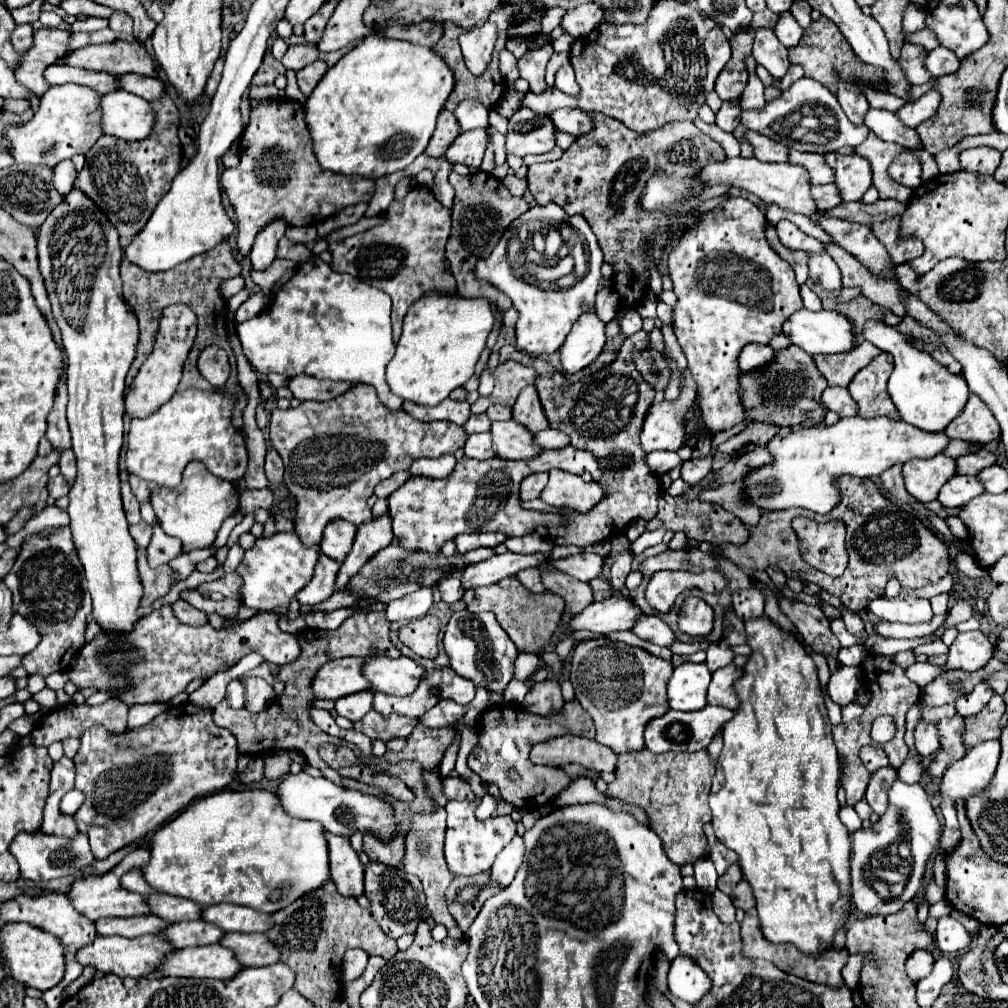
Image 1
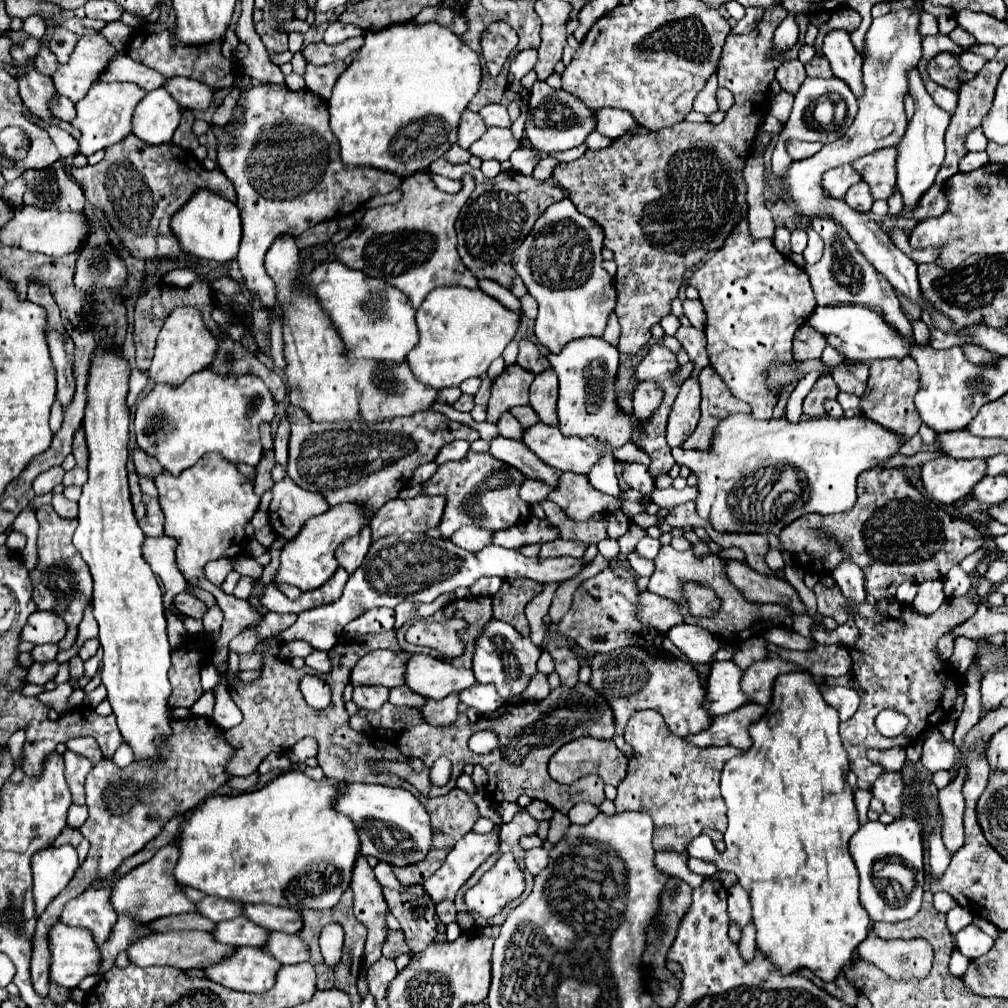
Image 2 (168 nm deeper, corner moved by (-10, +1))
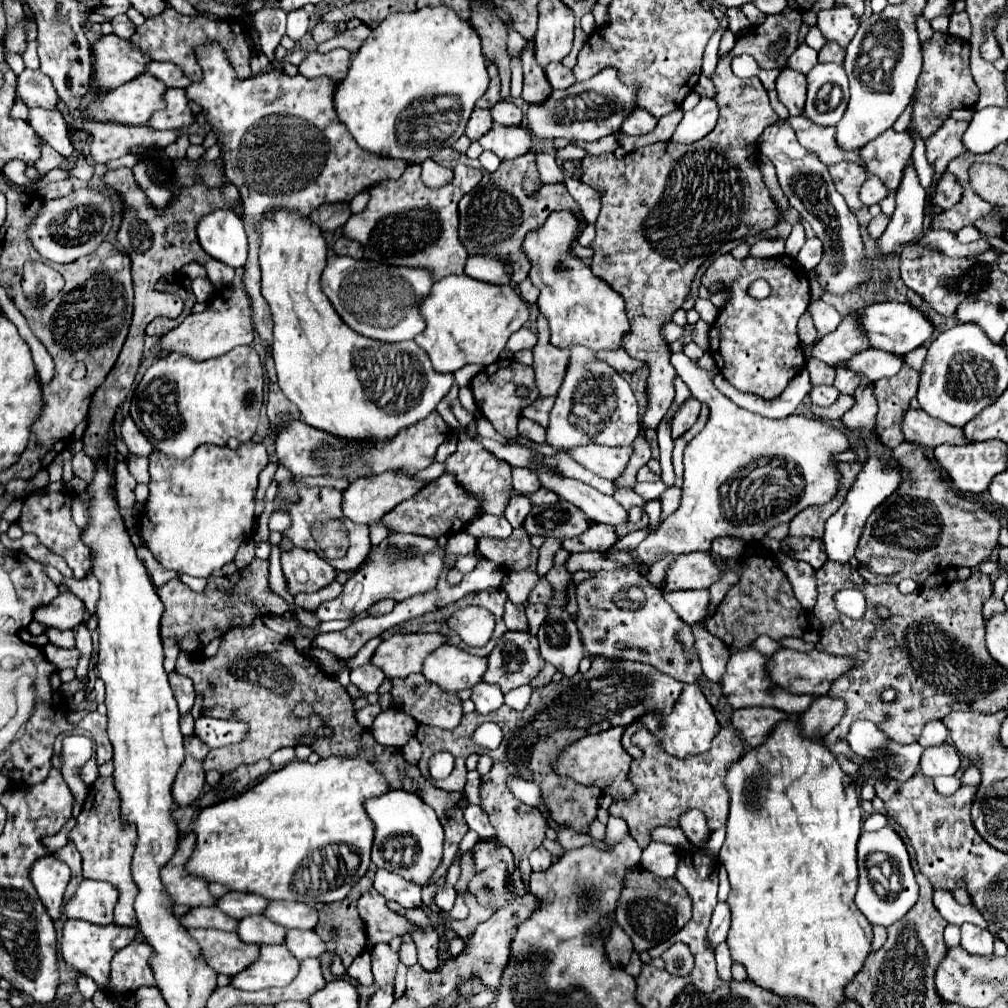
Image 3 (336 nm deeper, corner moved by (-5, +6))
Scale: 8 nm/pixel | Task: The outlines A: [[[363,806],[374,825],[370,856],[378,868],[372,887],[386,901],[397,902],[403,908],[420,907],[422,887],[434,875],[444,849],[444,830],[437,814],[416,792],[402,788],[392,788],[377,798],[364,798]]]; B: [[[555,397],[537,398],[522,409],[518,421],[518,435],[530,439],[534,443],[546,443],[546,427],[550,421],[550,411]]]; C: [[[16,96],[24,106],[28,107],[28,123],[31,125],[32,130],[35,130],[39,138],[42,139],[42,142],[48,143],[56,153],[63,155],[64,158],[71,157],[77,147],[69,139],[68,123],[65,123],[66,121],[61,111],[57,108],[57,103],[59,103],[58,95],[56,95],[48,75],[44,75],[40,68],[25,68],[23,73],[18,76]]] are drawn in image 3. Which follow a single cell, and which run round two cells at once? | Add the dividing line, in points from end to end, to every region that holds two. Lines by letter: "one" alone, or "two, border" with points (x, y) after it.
A: two, border (378, 868), (391, 870), (422, 886)
B: two, border (520, 417), (530, 418), (545, 428)
C: two, border (28, 108), (30, 106), (42, 106), (45, 109), (56, 108)

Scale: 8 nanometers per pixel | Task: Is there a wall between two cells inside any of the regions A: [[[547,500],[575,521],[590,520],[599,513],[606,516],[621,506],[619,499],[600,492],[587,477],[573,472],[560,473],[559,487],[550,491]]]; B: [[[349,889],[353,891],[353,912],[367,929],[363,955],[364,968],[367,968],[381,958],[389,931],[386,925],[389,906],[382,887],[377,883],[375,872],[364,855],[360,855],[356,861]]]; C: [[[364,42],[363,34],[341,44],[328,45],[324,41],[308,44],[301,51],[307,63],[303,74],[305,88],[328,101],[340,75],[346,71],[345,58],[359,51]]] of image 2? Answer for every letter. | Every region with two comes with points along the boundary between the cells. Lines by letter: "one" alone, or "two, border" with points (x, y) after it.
A: one
B: one
C: two, border (343, 60), (335, 59), (323, 65), (307, 63)

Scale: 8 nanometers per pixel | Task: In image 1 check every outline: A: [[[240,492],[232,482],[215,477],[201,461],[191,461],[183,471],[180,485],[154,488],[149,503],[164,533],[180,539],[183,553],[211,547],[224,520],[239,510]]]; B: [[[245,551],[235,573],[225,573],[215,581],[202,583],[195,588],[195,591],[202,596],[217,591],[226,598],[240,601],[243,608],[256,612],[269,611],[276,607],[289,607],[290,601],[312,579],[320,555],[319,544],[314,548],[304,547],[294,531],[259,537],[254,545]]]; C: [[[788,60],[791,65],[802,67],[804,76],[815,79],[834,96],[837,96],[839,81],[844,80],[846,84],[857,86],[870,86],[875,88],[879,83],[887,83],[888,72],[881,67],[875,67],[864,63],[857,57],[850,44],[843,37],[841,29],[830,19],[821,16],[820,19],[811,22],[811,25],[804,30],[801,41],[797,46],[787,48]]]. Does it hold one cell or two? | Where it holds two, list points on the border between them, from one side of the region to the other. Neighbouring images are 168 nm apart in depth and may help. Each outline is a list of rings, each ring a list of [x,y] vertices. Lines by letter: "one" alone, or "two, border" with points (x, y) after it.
A: one
B: two, border (235, 573), (240, 577), (241, 581), (238, 588), (240, 600)
C: one

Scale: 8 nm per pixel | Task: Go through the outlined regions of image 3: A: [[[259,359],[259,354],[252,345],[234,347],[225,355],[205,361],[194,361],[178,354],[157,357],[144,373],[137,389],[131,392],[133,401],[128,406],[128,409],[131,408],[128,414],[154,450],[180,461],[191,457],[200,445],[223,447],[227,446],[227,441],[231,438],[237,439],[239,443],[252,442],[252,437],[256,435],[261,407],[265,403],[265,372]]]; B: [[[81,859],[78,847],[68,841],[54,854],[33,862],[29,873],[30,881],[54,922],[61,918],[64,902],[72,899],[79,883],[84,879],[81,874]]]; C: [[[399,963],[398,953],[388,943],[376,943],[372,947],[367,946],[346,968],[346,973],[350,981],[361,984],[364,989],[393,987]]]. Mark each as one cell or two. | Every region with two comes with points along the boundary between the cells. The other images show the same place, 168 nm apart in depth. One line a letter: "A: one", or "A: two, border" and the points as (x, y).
A: one
B: two, border (53, 856), (60, 858), (69, 870), (69, 879), (63, 894), (65, 900)
C: two, border (370, 947), (371, 967), (373, 986)

